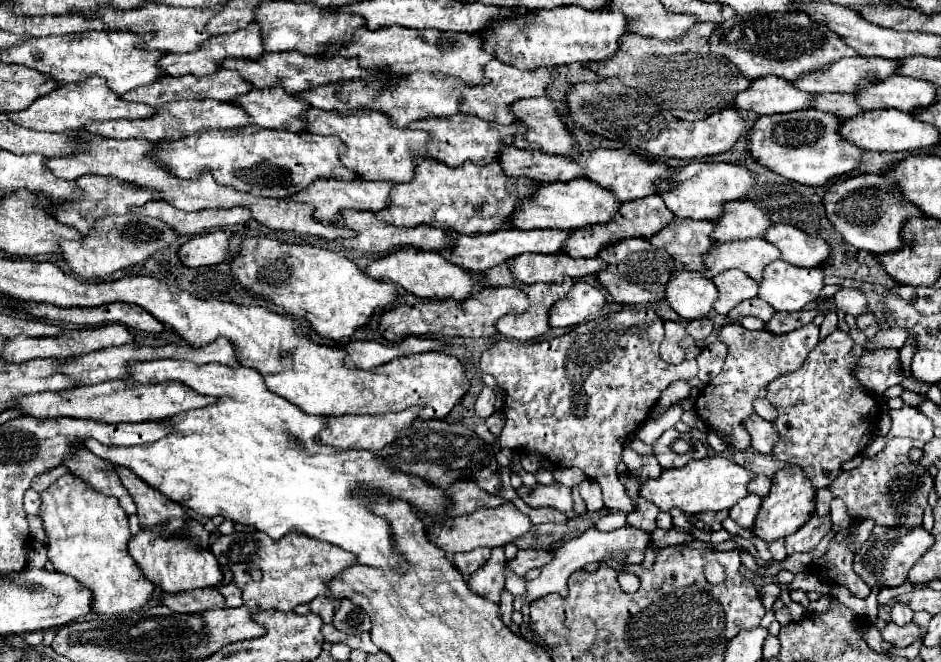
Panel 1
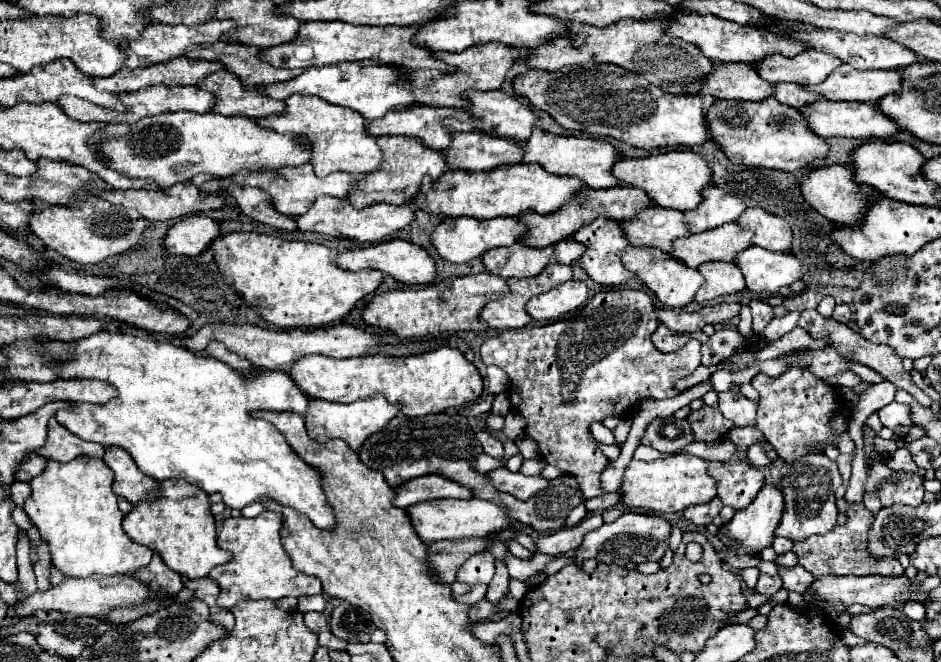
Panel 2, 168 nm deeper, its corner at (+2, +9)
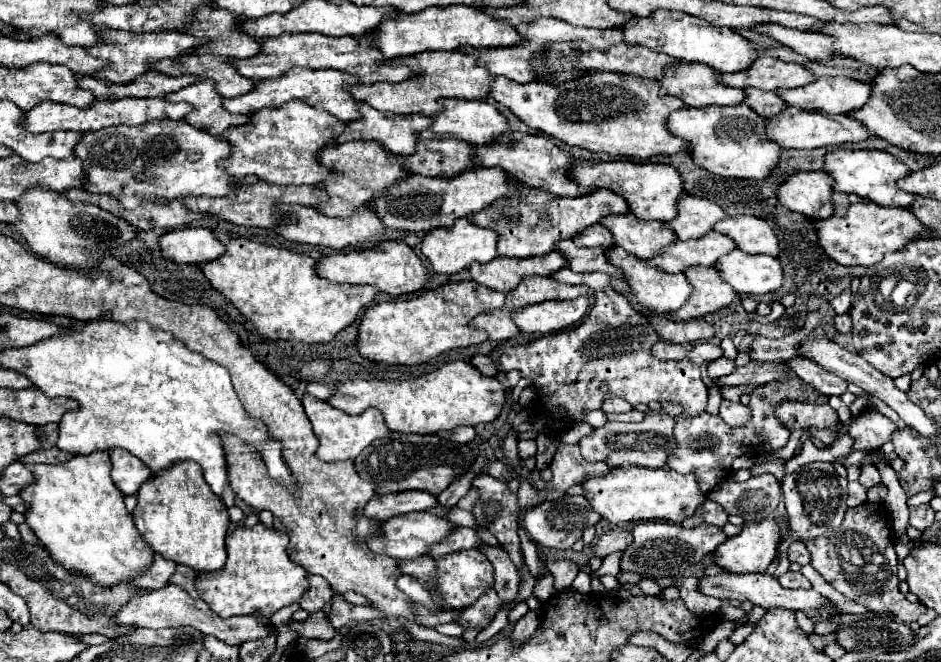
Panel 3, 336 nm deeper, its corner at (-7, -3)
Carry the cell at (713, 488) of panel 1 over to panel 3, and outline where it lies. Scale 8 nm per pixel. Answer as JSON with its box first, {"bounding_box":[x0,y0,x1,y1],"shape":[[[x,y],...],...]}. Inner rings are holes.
{"bounding_box":[583,466,707,526],"shape":[[[641,466],[629,468],[613,468],[607,476],[589,478],[583,484],[585,498],[591,502],[593,510],[601,514],[601,518],[611,524],[623,526],[629,522],[645,522],[645,520],[665,520],[673,524],[681,524],[685,518],[693,516],[697,508],[705,502],[707,494],[701,492],[697,484],[697,476],[681,476],[679,472],[671,472],[671,468],[651,470]]]}

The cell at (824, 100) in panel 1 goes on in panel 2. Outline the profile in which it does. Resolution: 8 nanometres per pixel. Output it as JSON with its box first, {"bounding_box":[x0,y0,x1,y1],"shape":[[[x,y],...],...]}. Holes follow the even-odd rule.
{"bounding_box":[772,84,822,108],"shape":[[[776,84],[772,96],[774,96],[780,104],[788,104],[788,106],[794,106],[794,108],[812,104],[812,102],[816,102],[818,98],[822,98],[822,96],[816,96],[814,92],[804,90],[804,88],[798,86],[798,84]]]}

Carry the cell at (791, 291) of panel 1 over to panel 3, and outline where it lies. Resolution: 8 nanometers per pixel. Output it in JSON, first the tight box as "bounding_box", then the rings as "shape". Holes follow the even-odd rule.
{"bounding_box":[715,250,783,296],"shape":[[[741,250],[721,256],[715,264],[723,280],[729,282],[739,294],[761,296],[775,292],[783,286],[783,268],[777,258],[767,254],[745,254]]]}

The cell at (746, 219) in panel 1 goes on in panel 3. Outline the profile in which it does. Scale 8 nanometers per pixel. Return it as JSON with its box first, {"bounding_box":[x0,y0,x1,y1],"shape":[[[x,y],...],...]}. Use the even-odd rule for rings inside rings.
{"bounding_box":[665,196,729,242],"shape":[[[681,196],[677,206],[679,214],[665,226],[669,226],[683,242],[707,236],[719,220],[729,216],[721,206],[697,196]]]}

